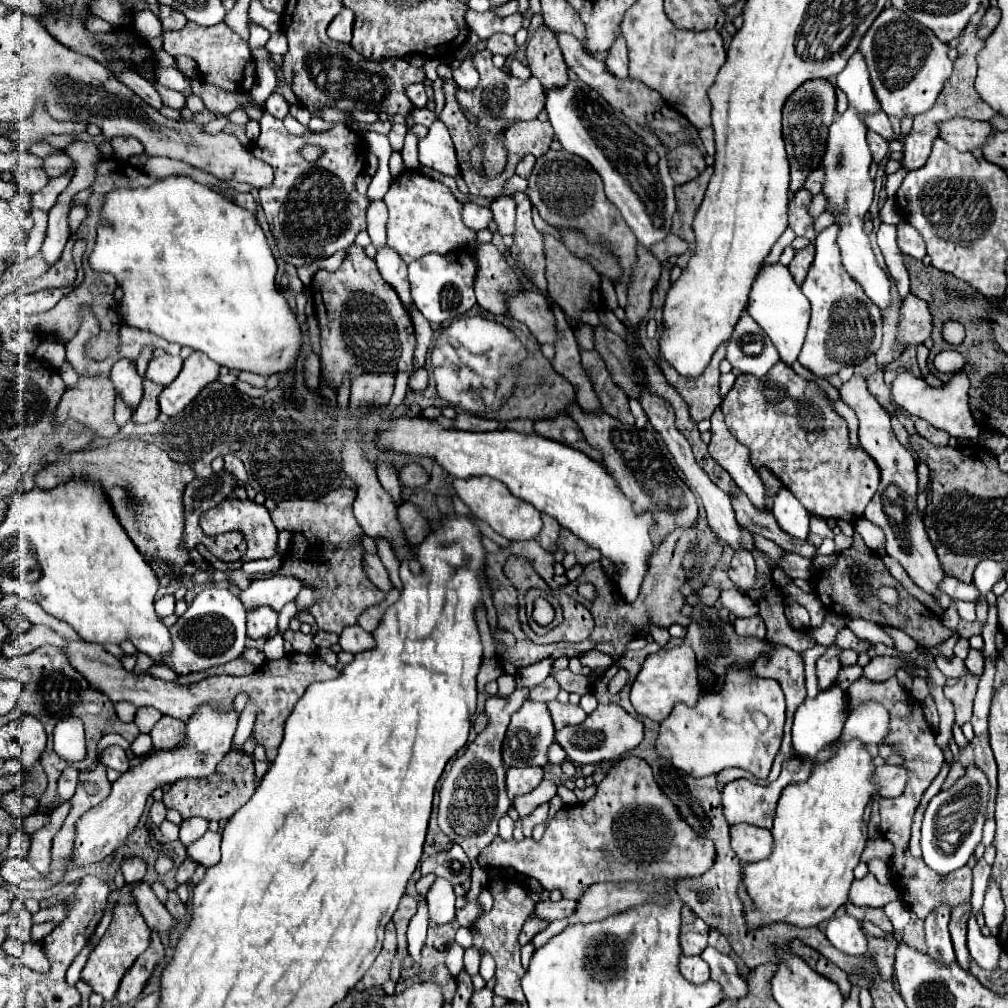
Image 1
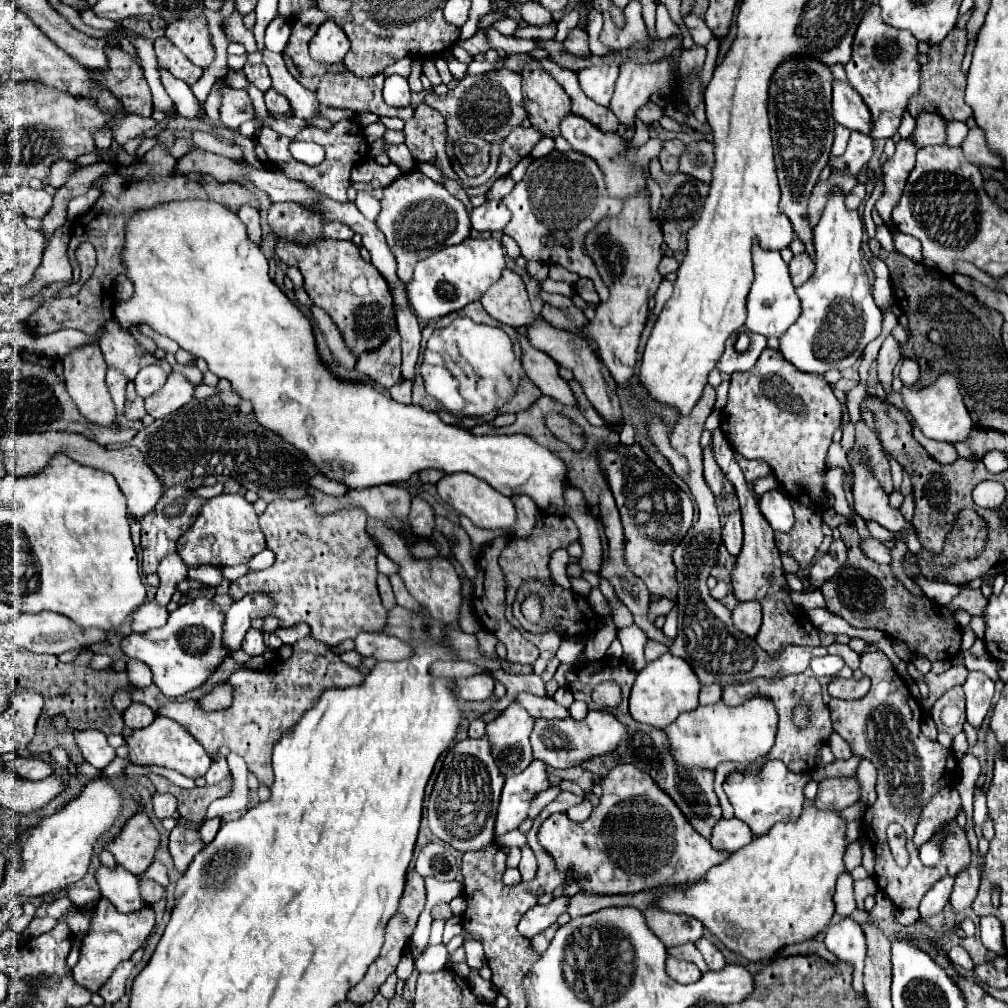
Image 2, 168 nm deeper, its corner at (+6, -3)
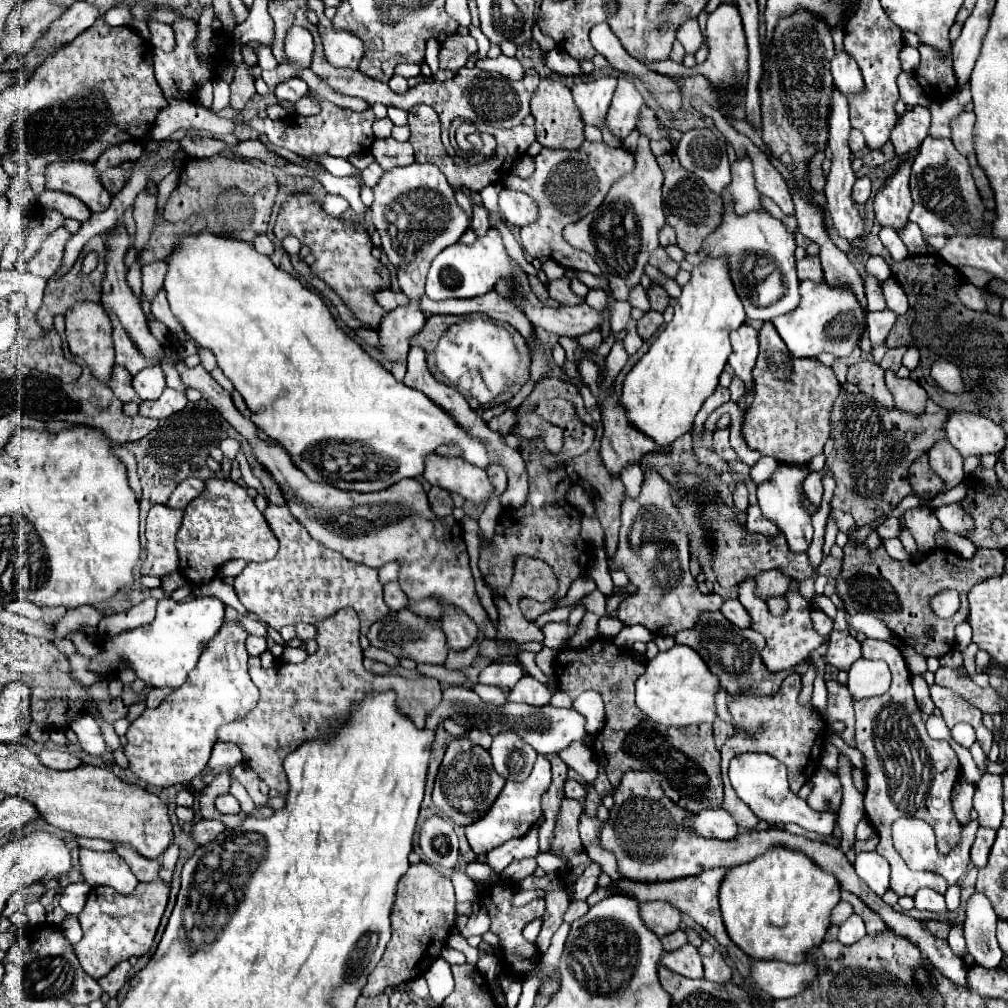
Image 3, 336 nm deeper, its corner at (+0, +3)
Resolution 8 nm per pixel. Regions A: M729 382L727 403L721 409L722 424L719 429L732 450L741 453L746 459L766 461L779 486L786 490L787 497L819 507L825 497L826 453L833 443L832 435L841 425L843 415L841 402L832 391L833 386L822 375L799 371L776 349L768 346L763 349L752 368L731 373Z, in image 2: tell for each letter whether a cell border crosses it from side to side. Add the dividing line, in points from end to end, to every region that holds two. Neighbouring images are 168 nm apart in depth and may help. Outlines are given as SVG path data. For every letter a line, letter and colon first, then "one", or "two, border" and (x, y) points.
A: one

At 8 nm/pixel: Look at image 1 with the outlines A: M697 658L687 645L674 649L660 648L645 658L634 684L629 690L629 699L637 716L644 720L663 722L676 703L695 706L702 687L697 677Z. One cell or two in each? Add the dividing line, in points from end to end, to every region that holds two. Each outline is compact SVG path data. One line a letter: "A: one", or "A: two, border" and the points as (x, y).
A: one

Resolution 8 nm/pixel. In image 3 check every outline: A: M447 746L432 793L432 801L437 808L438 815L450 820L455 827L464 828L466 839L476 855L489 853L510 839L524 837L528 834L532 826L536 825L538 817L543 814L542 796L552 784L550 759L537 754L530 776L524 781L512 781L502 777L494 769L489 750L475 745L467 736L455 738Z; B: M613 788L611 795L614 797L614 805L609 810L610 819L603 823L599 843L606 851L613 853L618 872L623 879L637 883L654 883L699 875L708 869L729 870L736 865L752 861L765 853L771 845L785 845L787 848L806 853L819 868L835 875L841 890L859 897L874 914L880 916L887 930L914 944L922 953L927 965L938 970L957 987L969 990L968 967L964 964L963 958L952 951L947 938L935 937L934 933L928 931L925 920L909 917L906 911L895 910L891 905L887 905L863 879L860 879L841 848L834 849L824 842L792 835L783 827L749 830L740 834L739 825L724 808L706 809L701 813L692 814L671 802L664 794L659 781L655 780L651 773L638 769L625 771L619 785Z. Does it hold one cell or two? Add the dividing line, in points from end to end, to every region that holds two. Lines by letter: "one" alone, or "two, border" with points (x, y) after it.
A: two, border (507, 779), (489, 808), (477, 820), (472, 821), (464, 828)
B: two, border (693, 814), (686, 823), (706, 837), (729, 839), (734, 838), (739, 833)

